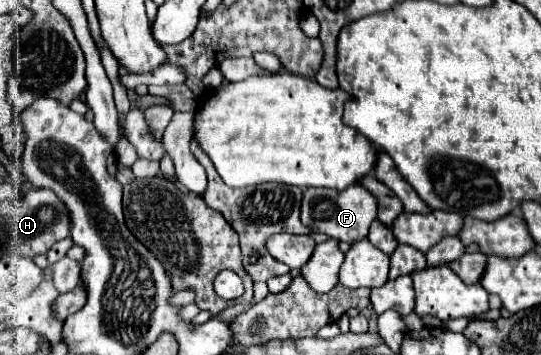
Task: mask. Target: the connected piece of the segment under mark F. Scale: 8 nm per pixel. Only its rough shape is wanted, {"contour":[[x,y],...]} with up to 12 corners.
{"contour":[[361,185],[311,187],[301,221],[331,239],[357,243],[377,219]]}

